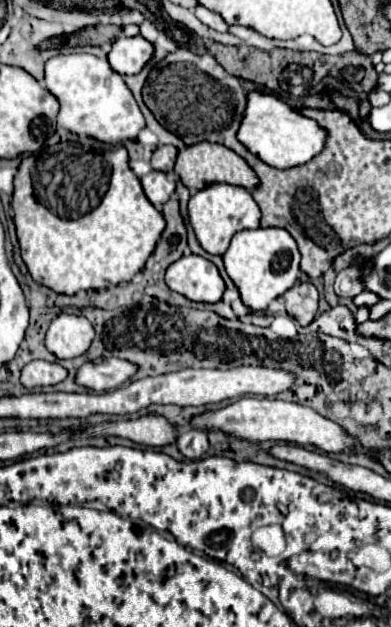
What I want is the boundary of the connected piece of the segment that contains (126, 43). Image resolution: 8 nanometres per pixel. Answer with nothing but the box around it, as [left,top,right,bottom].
[107,35,153,75]

